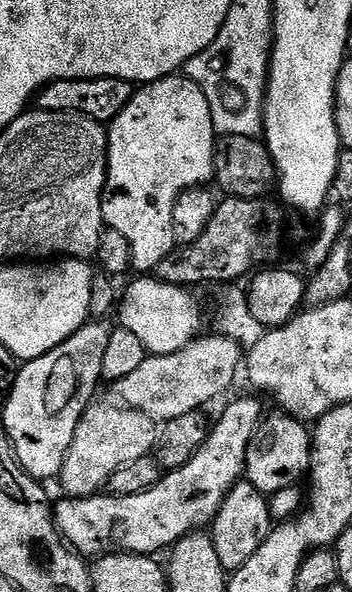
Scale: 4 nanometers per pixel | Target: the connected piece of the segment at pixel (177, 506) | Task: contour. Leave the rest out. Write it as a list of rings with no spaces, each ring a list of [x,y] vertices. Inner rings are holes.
[[[242,397],[239,401],[234,401],[222,414],[218,417],[218,422],[213,422],[212,432],[207,436],[206,442],[198,449],[196,456],[184,467],[179,469],[171,469],[162,478],[160,478],[154,486],[148,491],[144,491],[140,495],[124,495],[123,497],[116,497],[113,495],[95,495],[92,497],[66,497],[62,502],[53,506],[54,510],[54,523],[58,527],[59,533],[62,535],[62,540],[74,550],[75,553],[81,555],[86,559],[97,559],[104,553],[144,553],[147,555],[158,555],[158,552],[169,550],[180,538],[195,531],[202,531],[213,522],[214,517],[221,509],[221,504],[224,503],[225,497],[235,484],[243,480],[246,472],[246,452],[248,451],[248,443],[252,439],[254,432],[258,430],[258,425],[262,421],[264,410],[262,405],[254,397]]]

